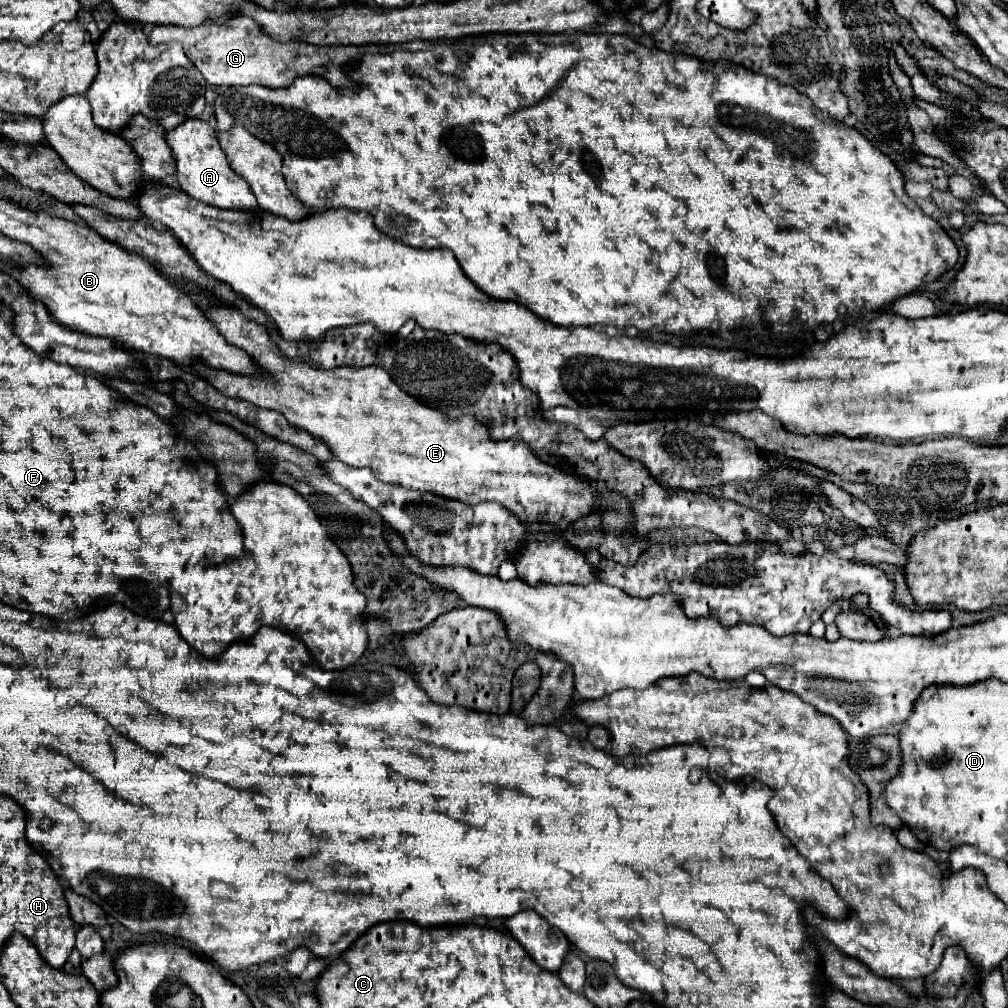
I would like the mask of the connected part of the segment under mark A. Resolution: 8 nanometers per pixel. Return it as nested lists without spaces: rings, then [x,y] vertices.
[[[189,119],[165,133],[169,149],[177,163],[179,187],[193,199],[219,209],[259,209],[249,185],[231,171],[225,153],[217,143],[215,129],[201,119]]]

